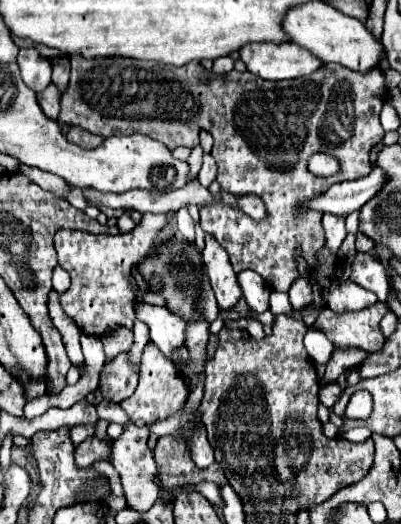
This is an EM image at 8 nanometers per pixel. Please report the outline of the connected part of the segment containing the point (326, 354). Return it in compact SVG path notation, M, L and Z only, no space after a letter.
M307 328L307 334L303 338L305 350L311 354L311 358L315 362L327 362L331 358L333 352L333 344L327 340L327 336L315 328Z

